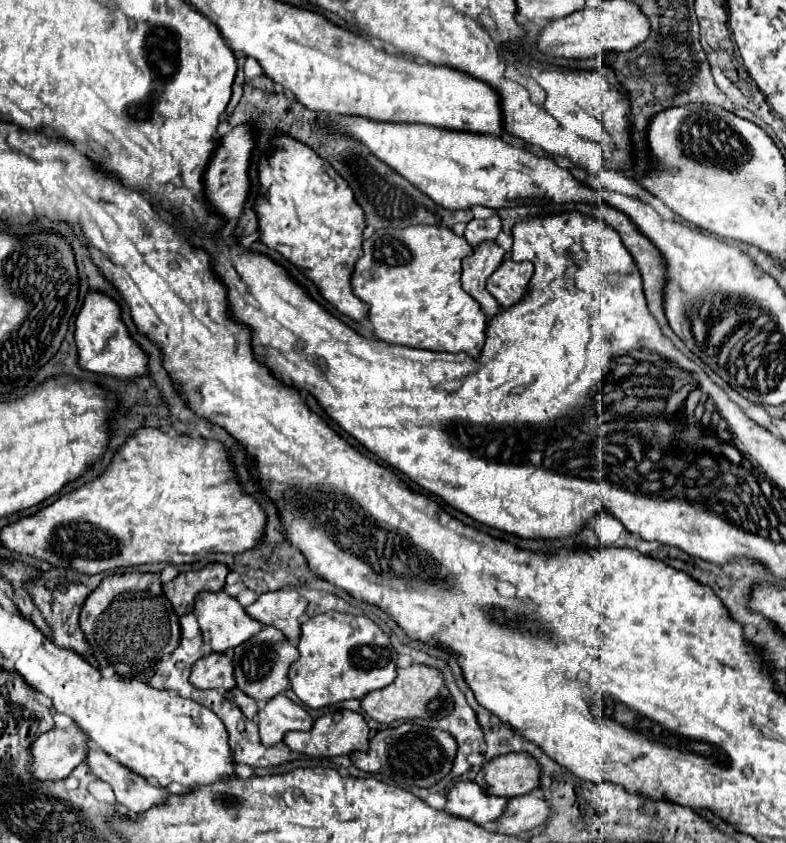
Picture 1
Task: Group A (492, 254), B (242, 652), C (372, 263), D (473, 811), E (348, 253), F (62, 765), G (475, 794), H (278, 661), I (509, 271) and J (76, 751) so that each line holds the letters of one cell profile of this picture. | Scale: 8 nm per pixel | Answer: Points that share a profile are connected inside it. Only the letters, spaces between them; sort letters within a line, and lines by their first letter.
A
B H
C
D G
E
F J
I

